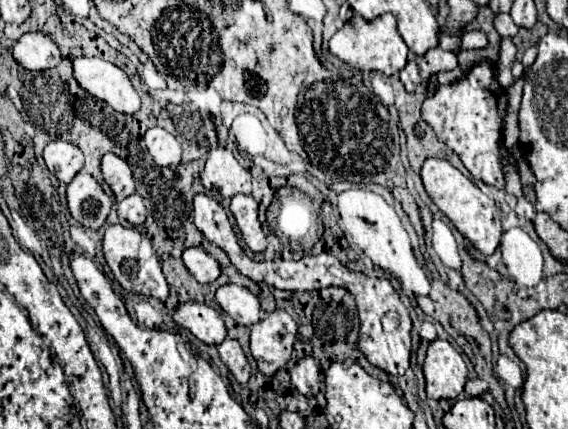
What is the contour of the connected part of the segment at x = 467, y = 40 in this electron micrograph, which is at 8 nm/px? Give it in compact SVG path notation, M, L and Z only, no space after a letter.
M479 30L473 32L465 32L461 36L461 48L463 50L473 50L473 48L485 48L487 46L487 36Z

